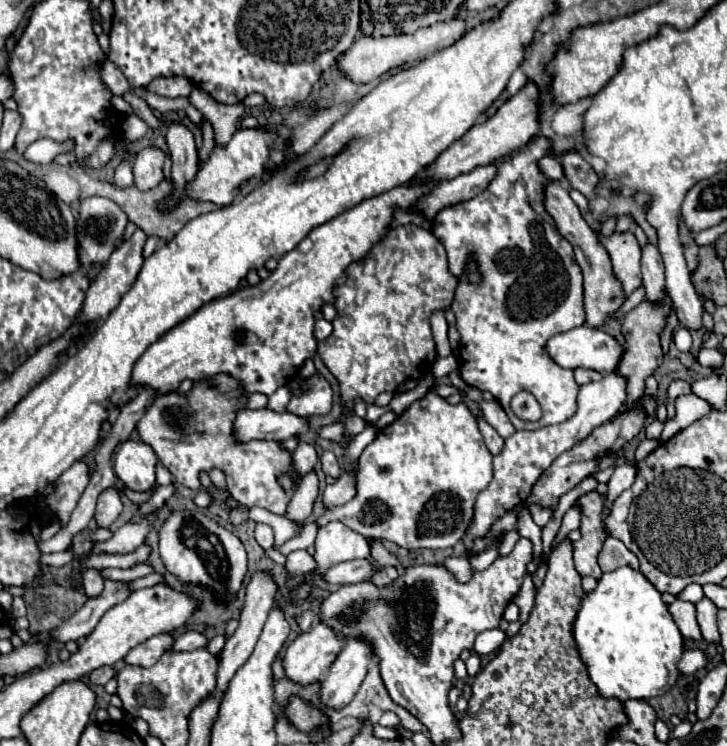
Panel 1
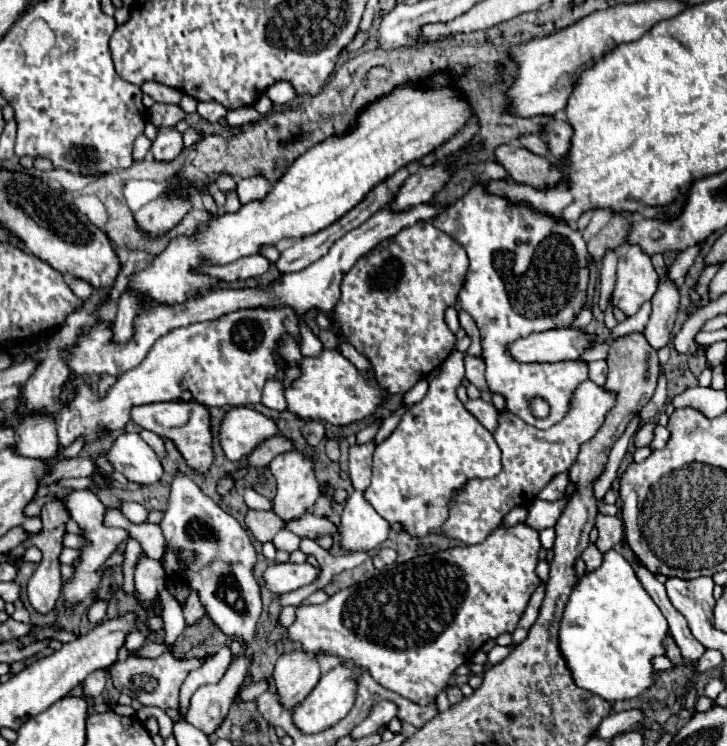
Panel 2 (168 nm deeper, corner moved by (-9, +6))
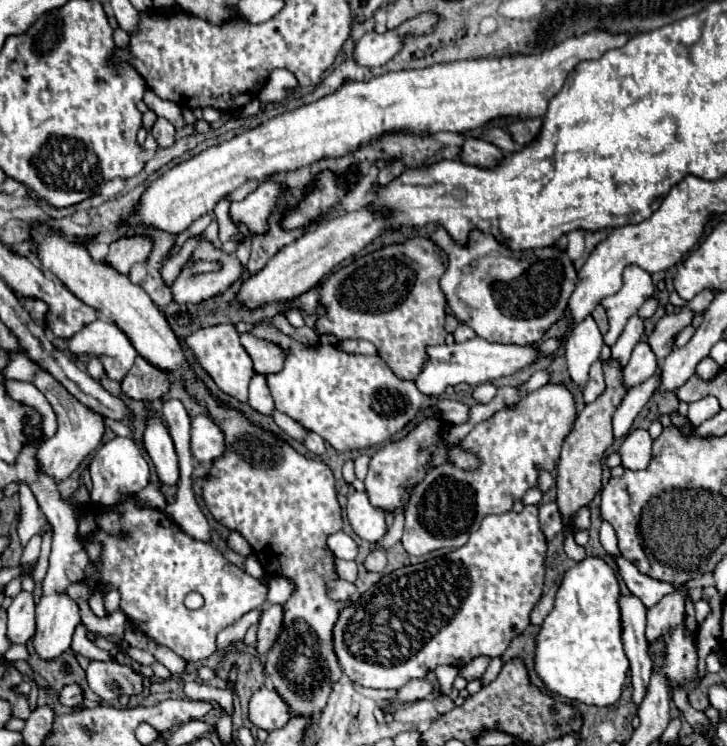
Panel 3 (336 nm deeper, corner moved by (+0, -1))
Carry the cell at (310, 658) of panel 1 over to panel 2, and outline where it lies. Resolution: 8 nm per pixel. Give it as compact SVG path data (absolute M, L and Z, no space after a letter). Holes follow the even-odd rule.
M283 654L273 670L273 686L283 708L293 710L301 704L319 682L319 664L311 654Z

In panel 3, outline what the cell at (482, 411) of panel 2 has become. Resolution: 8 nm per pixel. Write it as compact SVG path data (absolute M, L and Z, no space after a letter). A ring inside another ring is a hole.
M260 323L252 333L282 345L286 351L284 369L266 377L276 409L298 421L304 429L318 433L336 451L354 451L384 443L402 431L422 405L434 405L448 423L466 423L468 419L470 407L466 403L454 399L432 401L412 381L398 379L378 355L348 355L330 345L320 345L318 351L312 351L268 323Z

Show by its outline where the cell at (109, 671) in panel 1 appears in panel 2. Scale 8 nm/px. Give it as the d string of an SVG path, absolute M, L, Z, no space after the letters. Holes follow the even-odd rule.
M95 670L91 672L85 680L83 680L83 696L85 698L97 698L105 688L105 672L103 670Z

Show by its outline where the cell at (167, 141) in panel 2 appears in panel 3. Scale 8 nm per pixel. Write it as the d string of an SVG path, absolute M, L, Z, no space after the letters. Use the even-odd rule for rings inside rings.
M158 119L156 123L154 123L154 127L152 127L152 135L154 135L154 139L156 139L156 143L158 143L158 147L172 147L174 145L174 141L176 141L176 131L174 131L174 127L166 121L166 119Z

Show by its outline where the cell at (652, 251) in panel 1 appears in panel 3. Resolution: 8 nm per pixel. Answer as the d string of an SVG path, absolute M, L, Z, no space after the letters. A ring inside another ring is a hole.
M640 341L632 351L628 365L624 367L626 387L634 387L646 381L656 371L656 367L658 367L658 361L654 359L654 351L650 351L650 345L646 341Z

